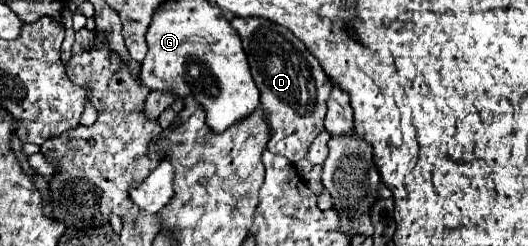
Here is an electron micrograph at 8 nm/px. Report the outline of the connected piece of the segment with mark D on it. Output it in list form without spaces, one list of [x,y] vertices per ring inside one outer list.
[[[235,17],[231,27],[243,41],[251,75],[261,91],[261,109],[269,125],[267,149],[291,159],[291,163],[297,163],[307,155],[319,131],[325,129],[323,121],[327,113],[327,95],[331,95],[331,81],[317,59],[289,29],[255,17]]]

